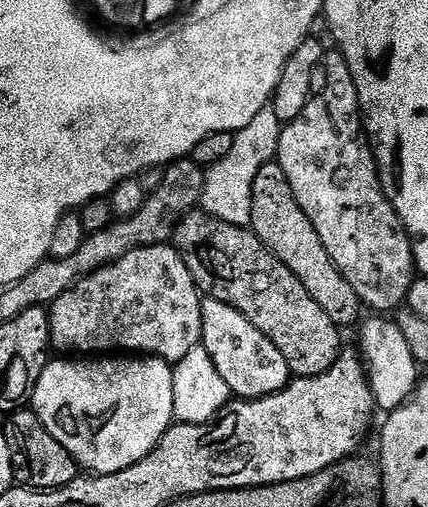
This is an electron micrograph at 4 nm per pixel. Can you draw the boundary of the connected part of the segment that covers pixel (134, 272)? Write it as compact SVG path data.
M174 244L166 245L142 245L139 249L131 249L125 255L121 255L116 261L111 261L107 265L102 265L96 273L90 273L87 277L75 284L71 289L66 289L56 301L51 302L49 312L49 327L51 328L51 349L59 352L59 355L146 355L148 357L159 357L168 363L178 363L193 351L193 347L200 345L203 339L203 320L201 311L203 310L204 298L201 296L198 285L195 284L195 277L185 267L185 259L175 250Z

